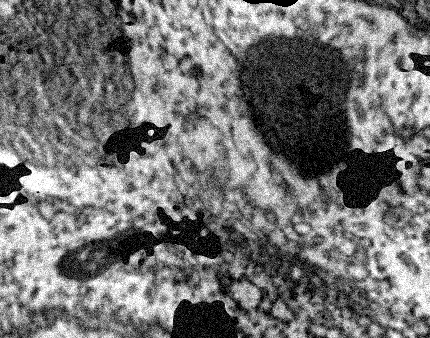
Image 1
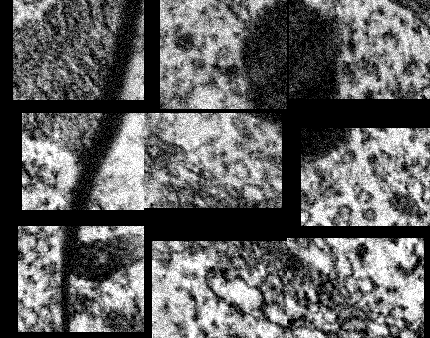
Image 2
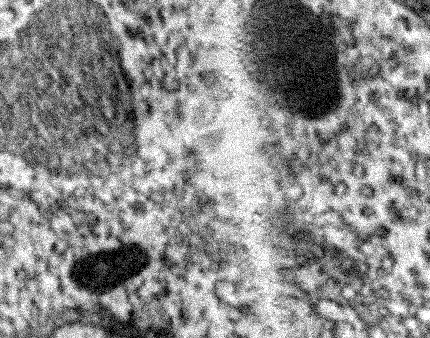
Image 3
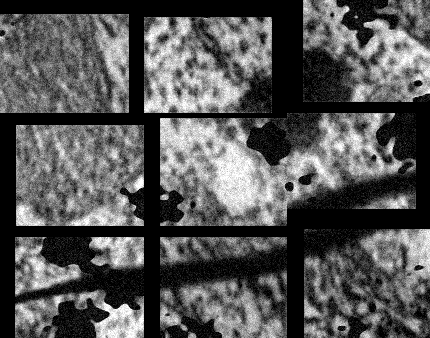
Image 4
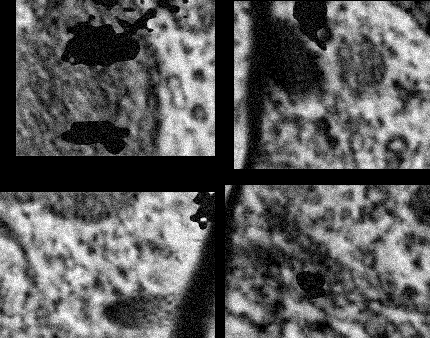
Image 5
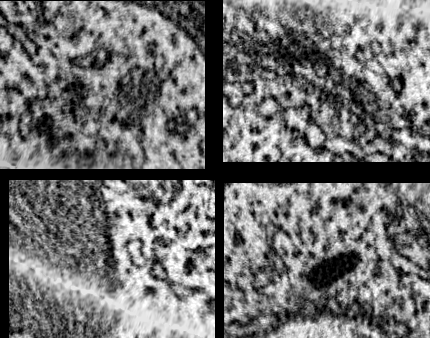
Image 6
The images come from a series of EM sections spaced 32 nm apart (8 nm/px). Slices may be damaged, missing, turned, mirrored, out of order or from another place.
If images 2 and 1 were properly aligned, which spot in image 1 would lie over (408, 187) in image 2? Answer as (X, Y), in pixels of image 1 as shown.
(401, 201)

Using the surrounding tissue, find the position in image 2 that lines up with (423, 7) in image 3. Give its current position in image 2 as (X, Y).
(417, 4)

